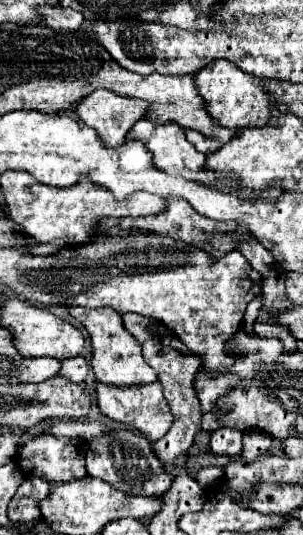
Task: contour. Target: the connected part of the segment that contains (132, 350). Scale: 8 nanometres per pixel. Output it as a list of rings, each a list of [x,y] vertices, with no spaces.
[[[70,307],[70,315],[80,321],[92,339],[92,371],[100,383],[114,387],[130,387],[130,385],[146,385],[154,383],[158,377],[152,367],[144,361],[138,341],[124,329],[120,313],[114,309],[88,309],[88,307]]]

